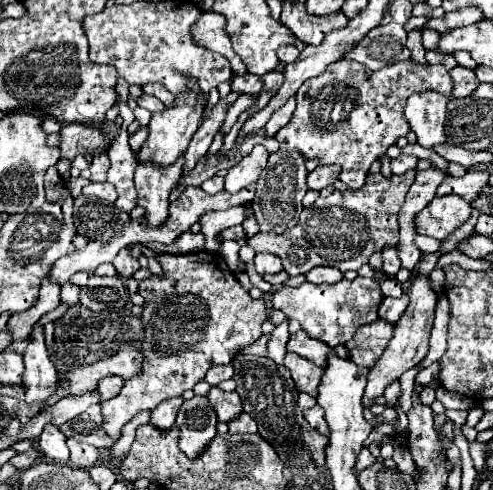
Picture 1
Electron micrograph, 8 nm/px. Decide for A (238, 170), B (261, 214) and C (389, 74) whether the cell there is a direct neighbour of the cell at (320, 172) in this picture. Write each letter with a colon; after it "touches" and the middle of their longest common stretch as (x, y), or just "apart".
A: apart
B: touches (305, 181)
C: touches (335, 165)

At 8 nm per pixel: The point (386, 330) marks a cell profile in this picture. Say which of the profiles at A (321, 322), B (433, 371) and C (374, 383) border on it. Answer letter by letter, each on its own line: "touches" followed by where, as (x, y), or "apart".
A: touches (358, 329)
B: apart
C: touches (384, 348)

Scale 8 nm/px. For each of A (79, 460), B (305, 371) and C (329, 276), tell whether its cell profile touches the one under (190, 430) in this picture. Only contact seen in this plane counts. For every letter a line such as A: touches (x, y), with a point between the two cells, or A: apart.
A: apart
B: apart
C: apart

